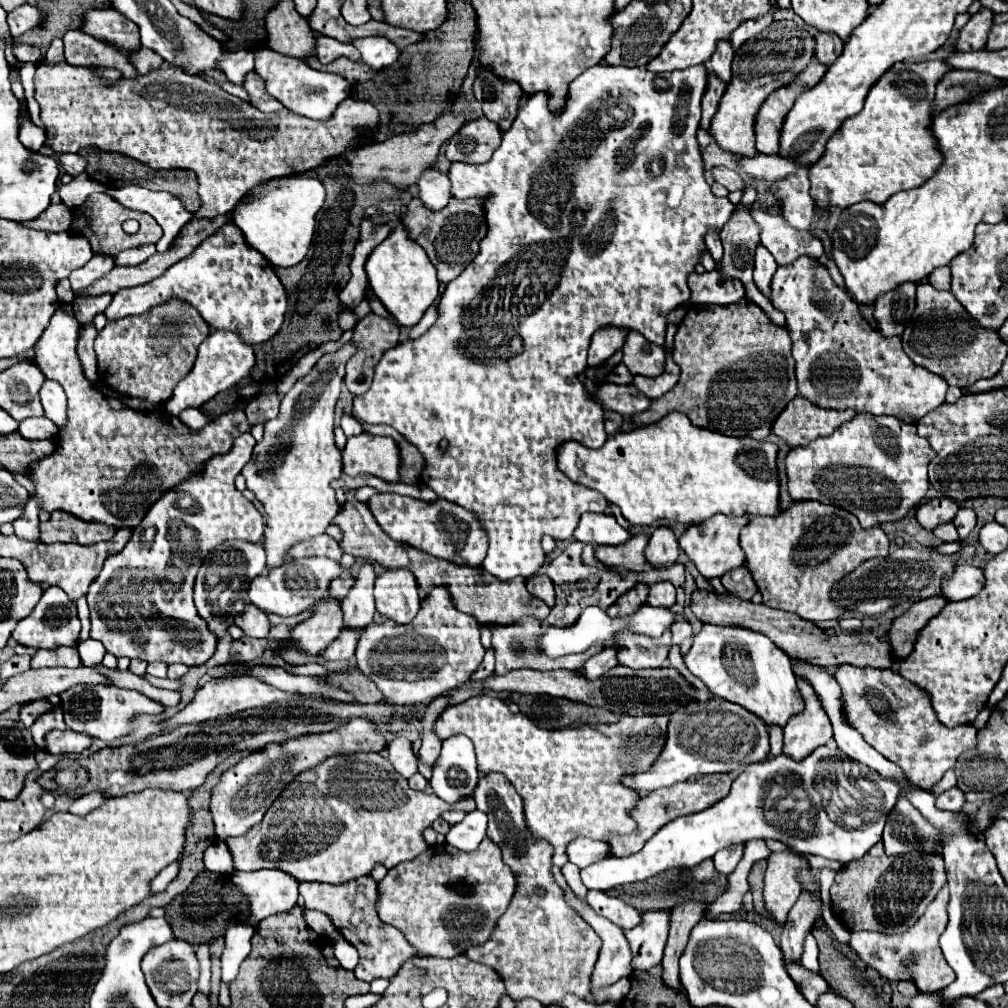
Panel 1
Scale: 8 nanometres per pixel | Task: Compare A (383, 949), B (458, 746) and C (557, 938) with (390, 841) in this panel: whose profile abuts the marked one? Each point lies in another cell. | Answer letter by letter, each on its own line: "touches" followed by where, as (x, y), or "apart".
A: touches (334, 883)
B: touches (444, 799)
C: touches (474, 801)

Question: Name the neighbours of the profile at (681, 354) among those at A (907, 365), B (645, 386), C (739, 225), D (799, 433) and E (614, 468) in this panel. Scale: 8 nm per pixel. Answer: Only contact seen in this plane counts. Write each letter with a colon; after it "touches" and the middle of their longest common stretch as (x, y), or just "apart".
A: touches (796, 382)
B: touches (675, 383)
C: touches (752, 300)
D: touches (781, 411)
E: touches (703, 427)

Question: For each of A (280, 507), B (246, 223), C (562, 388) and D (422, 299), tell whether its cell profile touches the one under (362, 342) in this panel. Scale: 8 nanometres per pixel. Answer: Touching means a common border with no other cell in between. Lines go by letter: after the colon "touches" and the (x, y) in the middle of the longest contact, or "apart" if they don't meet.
A: touches (348, 359)
B: apart
C: touches (373, 370)
D: touches (396, 322)

